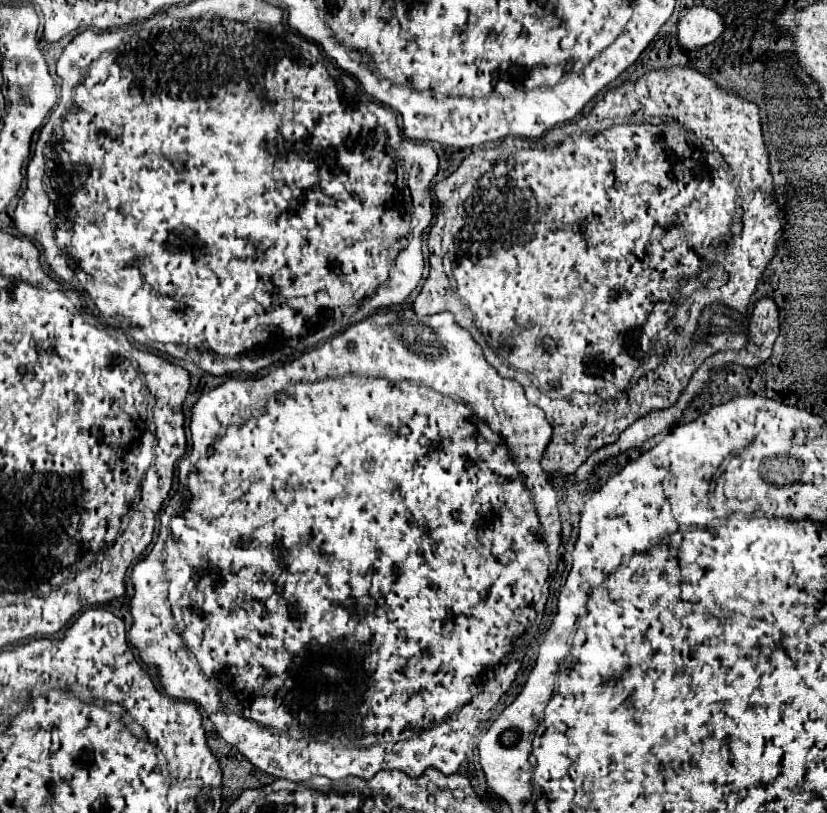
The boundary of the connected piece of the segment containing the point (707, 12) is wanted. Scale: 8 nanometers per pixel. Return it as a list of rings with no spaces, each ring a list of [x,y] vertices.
[[[694,6],[678,22],[678,44],[684,50],[698,50],[712,44],[724,30],[724,20],[718,12],[706,6]]]

